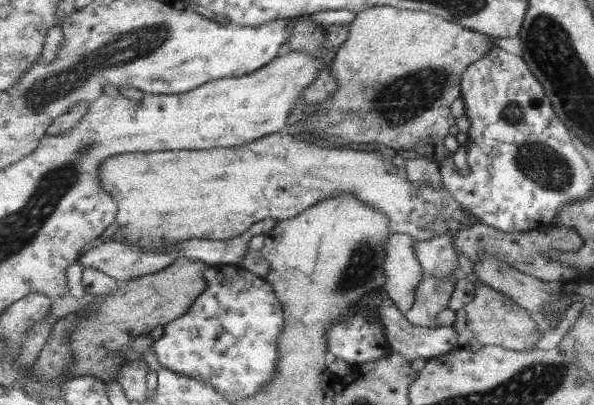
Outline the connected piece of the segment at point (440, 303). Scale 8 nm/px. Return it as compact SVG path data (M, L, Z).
M426 277L418 285L416 302L405 314L414 326L432 328L438 326L436 316L448 308L448 300L452 298L452 292L456 290L456 279L438 279Z

